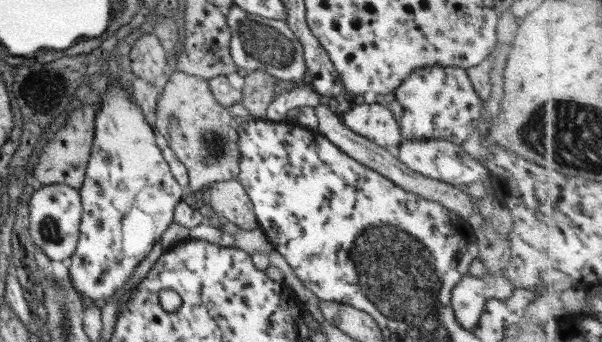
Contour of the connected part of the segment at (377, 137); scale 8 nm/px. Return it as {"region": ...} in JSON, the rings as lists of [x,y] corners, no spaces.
{"region":[[[378,102],[358,104],[341,115],[346,127],[380,147],[399,146],[402,142],[399,123],[390,108]]]}

